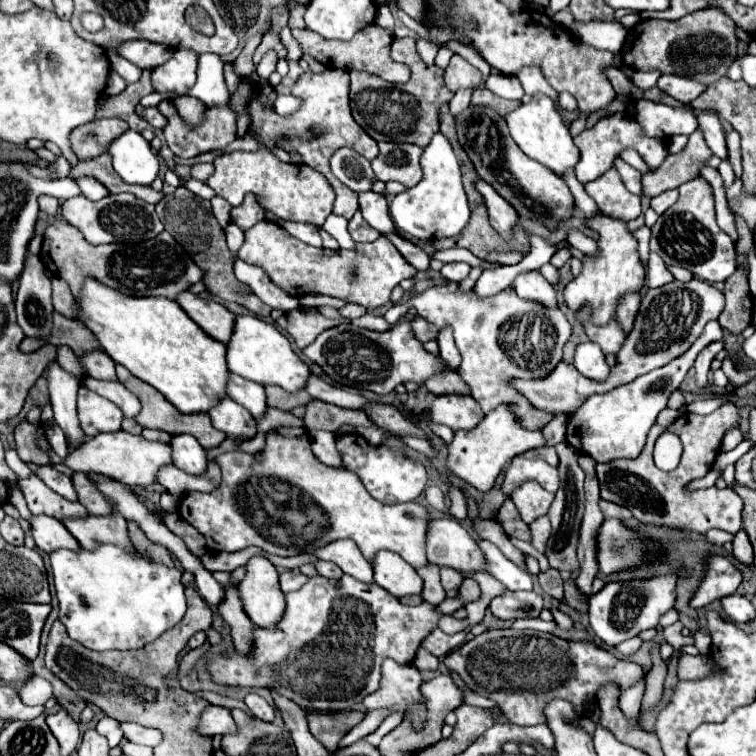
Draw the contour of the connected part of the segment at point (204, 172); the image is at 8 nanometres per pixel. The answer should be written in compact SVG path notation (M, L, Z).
M201 163L201 165L193 165L191 167L191 177L197 179L197 181L207 181L211 175L213 175L215 167L213 163Z

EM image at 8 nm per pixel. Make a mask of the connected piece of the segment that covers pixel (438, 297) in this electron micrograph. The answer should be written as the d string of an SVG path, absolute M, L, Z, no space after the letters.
M457 283L417 293L409 299L409 305L439 329L447 323L453 327L455 345L463 357L459 375L471 387L471 397L477 399L483 413L489 413L499 403L513 403L521 425L525 427L539 429L553 419L551 413L535 411L525 397L509 389L509 379L545 377L545 373L551 373L561 361L563 345L571 335L571 325L559 309L543 309L543 305L523 301L513 289L505 289L487 299L477 299L471 291L457 293Z

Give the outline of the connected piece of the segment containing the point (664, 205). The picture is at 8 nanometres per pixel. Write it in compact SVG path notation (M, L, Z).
M677 189L665 191L665 193L661 193L661 195L657 195L657 197L651 199L651 207L661 215L661 213L665 213L677 201L677 197L679 197L679 191Z

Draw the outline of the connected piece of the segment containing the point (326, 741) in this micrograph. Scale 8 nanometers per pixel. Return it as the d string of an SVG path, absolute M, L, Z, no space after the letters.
M309 711L311 735L323 743L323 747L333 753L341 739L365 719L363 711L339 711L339 713L317 713Z

